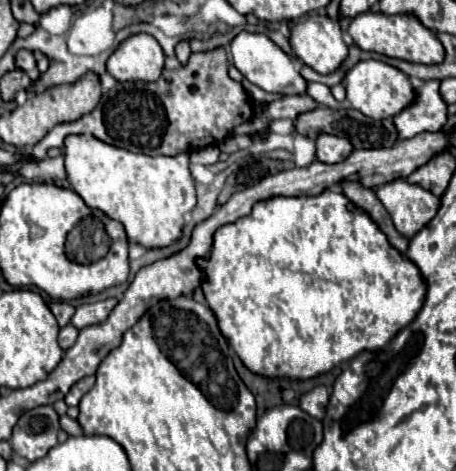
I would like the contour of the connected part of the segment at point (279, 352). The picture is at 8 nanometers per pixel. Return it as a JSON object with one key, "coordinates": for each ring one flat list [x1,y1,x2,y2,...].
{"coordinates":[[326,189,324,193,316,197,272,197,268,201,260,201,254,205,252,213,230,223,222,225,216,235,214,235,214,245,208,257,198,259,198,265,202,267,206,281,202,283,202,291,206,295,206,301,210,309,214,311,218,319,218,327,224,337,230,339,230,345,242,359,242,363,258,375,266,377,288,377,288,379,310,379,314,375,320,375,324,371,330,371,334,365,352,359,356,353,370,349,376,351,384,347,390,337,406,327,422,307,424,295,426,295,426,285,412,261,408,261,404,255,400,255,386,239,386,235,378,229,378,225,370,219,368,213,360,211,354,203,348,201,346,195]]}

